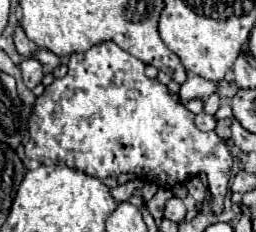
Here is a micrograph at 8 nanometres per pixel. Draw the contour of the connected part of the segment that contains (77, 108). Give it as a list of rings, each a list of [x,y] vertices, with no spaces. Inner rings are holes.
[[[101,42],[87,52],[71,54],[67,76],[55,80],[45,88],[43,96],[37,98],[29,118],[31,138],[25,144],[25,156],[39,162],[63,162],[69,168],[77,168],[99,178],[109,188],[117,186],[117,178],[123,172],[129,172],[145,182],[153,182],[161,188],[173,188],[191,176],[205,174],[212,198],[209,210],[211,214],[221,214],[233,158],[227,144],[215,132],[201,132],[193,124],[193,118],[195,114],[181,104],[179,96],[171,96],[167,86],[145,76],[145,64],[141,60],[121,50],[113,42]]]

